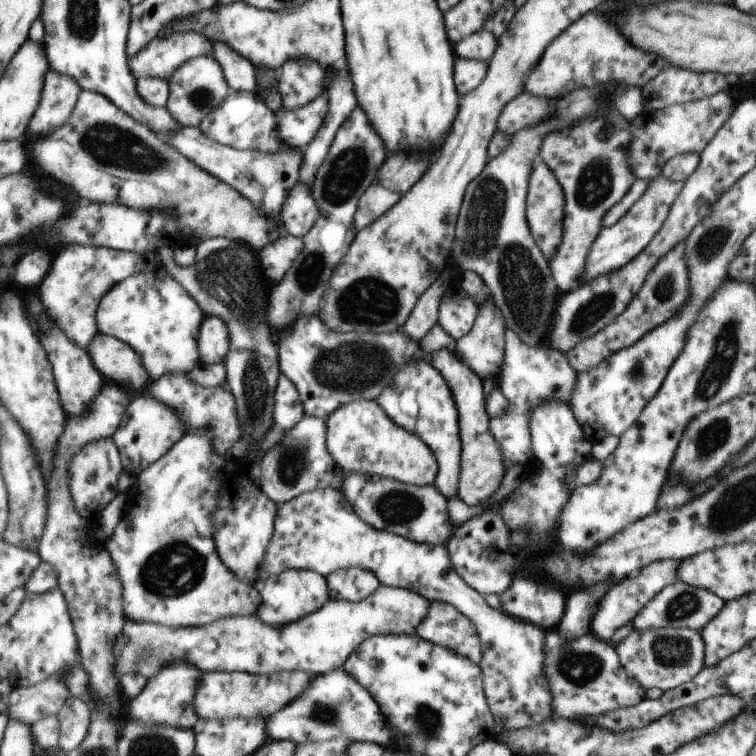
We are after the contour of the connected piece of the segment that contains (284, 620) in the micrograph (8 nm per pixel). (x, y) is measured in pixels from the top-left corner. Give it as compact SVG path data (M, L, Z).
M287 569L281 574L269 577L259 588L259 606L254 616L270 627L284 627L298 622L309 613L322 609L330 600L327 578L306 569Z

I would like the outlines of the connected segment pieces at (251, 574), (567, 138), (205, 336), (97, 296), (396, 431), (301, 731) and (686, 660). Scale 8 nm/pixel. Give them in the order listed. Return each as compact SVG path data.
M241 476L237 485L237 500L220 498L212 512L214 522L214 544L222 562L242 581L254 582L258 562L264 559L266 544L273 534L273 521L278 506L262 493L259 486L246 476Z
M613 111L608 114L608 118L585 119L574 127L546 136L542 142L539 160L552 170L565 195L562 239L555 254L548 260L551 278L562 294L577 288L575 280L581 278L591 245L603 228L603 217L612 206L622 200L636 180L627 164L627 147L631 140L629 124Z
M217 317L204 318L198 332L197 348L200 364L223 363L228 353L229 333L224 322Z
M68 246L58 254L52 262L46 282L37 291L46 298L46 308L49 315L56 320L61 329L74 338L84 350L90 345L94 336L99 333L96 327L95 315L102 298L108 292L129 278L134 272L140 273L142 264L146 264L144 256L108 248L94 248L94 246Z
M359 399L344 404L325 424L327 452L342 470L394 478L418 487L435 482L438 466L433 452L417 435L397 426L375 401Z
M336 668L336 672L314 676L308 687L294 698L286 708L266 718L266 736L270 740L294 742L296 745L330 741L345 737L352 741L365 741L388 748L399 748L395 744L395 731L389 728L378 704L351 675Z
M663 627L660 629L648 630L646 633L632 633L619 644L614 644L620 663L625 672L635 682L639 683L644 689L659 688L663 692L680 687L686 682L690 682L696 674L705 666L705 643L701 632L690 628L674 629Z

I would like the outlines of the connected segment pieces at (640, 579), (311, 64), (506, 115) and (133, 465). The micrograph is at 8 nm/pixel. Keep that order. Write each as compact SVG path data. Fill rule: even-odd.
M657 561L643 567L638 575L632 575L623 582L616 583L600 602L596 616L592 620L592 632L602 641L612 642L612 636L619 628L632 623L634 618L642 611L642 608L667 585L677 581L677 567L680 561Z
M307 57L289 59L278 69L277 92L281 106L296 109L313 102L324 92L324 70L316 60Z
M523 92L519 96L516 96L514 100L508 102L504 106L504 110L500 112L500 118L498 118L498 130L504 132L504 134L514 134L514 130L520 130L520 128L527 128L528 126L535 125L540 121L546 119L546 114L552 112L550 108L550 102L548 98L536 97L532 94Z
M138 394L132 398L122 424L124 426L119 427L111 440L117 444L122 467L134 476L140 475L149 465L153 465L169 453L188 430L183 426L177 413L168 409L168 406L153 400L148 394L146 396Z

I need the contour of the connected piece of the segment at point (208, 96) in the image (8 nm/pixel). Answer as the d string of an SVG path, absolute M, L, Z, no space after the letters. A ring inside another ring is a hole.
M203 55L187 61L167 79L169 98L165 108L182 127L198 127L214 107L220 105L230 92L220 64L211 56Z

